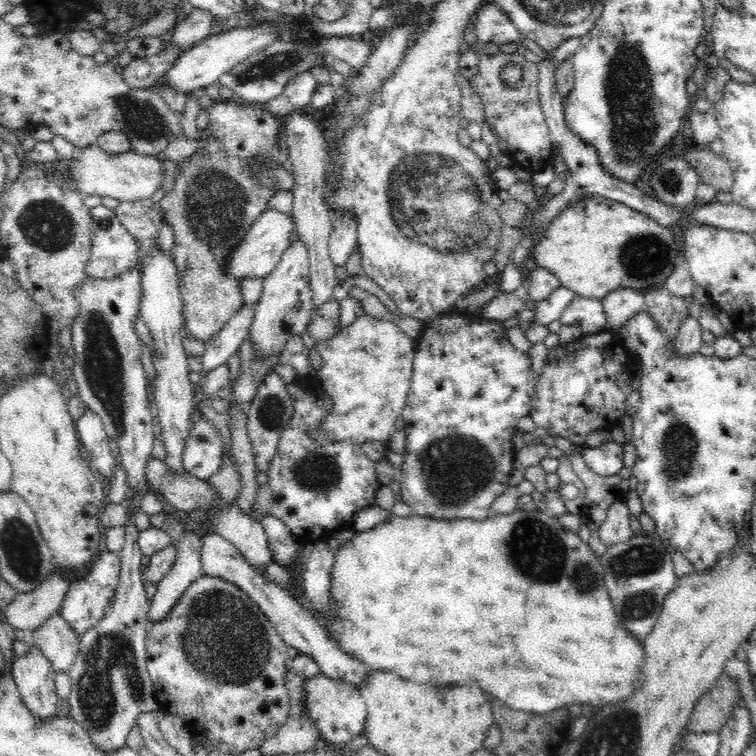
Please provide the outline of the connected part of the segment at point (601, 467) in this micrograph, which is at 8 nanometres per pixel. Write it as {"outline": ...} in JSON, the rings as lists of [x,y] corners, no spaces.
{"outline":[[[614,440],[602,444],[600,447],[586,447],[581,450],[586,466],[598,476],[612,476],[625,468],[623,460],[623,444]]]}

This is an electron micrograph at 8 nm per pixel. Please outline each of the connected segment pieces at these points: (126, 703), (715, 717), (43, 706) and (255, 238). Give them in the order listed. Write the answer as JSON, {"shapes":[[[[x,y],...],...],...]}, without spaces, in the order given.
{"shapes":[[[[126,509],[125,543],[118,552],[121,558],[121,570],[115,596],[111,600],[104,618],[89,628],[88,632],[82,634],[78,656],[67,672],[71,680],[71,692],[67,700],[71,706],[70,716],[89,732],[93,746],[100,752],[116,752],[116,750],[127,746],[126,737],[132,727],[136,725],[136,718],[142,712],[154,713],[159,709],[156,697],[154,697],[155,684],[146,669],[147,648],[144,646],[144,640],[146,640],[149,622],[148,611],[151,602],[144,591],[143,566],[140,564],[141,554],[140,547],[138,547],[138,534],[141,531],[136,527],[134,520],[135,516],[129,515]]],[[[725,674],[720,675],[720,678],[698,699],[685,730],[693,732],[693,734],[718,733],[724,724],[726,724],[735,704],[740,699],[742,699],[742,696],[737,682]]],[[[28,638],[29,651],[25,656],[12,660],[11,675],[28,710],[40,720],[48,720],[57,714],[59,702],[54,677],[54,667]]],[[[268,209],[262,212],[258,220],[244,232],[241,237],[240,245],[237,245],[230,256],[226,258],[224,267],[228,275],[234,275],[239,280],[246,280],[250,277],[268,276],[278,262],[280,262],[283,252],[290,246],[290,234],[294,232],[294,217],[290,212],[280,212]]]]}

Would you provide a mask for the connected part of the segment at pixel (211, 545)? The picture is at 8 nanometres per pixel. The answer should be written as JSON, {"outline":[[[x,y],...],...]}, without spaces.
{"outline":[[[214,532],[204,533],[201,535],[201,541],[203,575],[219,577],[236,583],[244,592],[247,592],[260,610],[270,619],[287,646],[296,648],[299,654],[313,658],[321,672],[328,678],[343,680],[357,687],[364,682],[364,676],[370,672],[369,668],[359,660],[350,658],[342,652],[342,649],[329,637],[317,614],[304,609],[298,603],[298,598],[294,597],[292,593],[258,573],[245,561],[242,553],[223,536]]]}

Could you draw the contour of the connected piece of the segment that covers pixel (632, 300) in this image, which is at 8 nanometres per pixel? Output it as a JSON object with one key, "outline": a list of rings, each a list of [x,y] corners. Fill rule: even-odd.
{"outline":[[[620,288],[601,300],[607,321],[607,330],[618,333],[638,312],[645,308],[644,294]]]}

